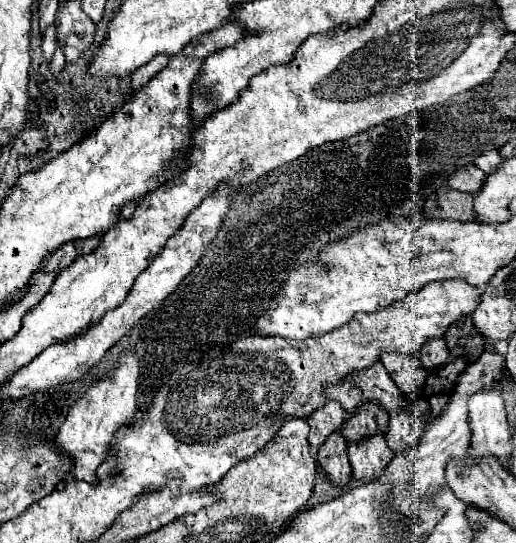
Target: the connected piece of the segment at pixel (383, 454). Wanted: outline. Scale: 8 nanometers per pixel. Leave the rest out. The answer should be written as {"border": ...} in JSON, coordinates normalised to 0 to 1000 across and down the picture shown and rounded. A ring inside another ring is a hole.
{"border":[[[729,797],[705,805],[702,812],[678,812],[674,842],[682,853],[682,875],[713,890],[740,875],[744,860],[760,849],[764,834],[748,816],[748,801]]]}

